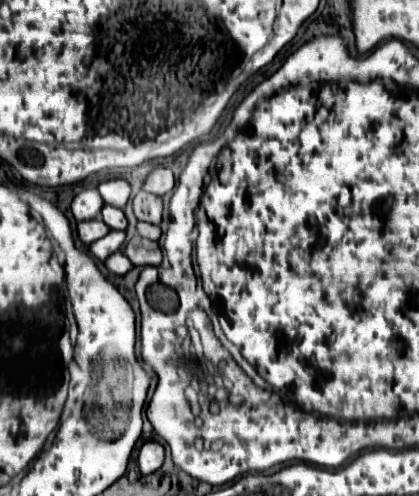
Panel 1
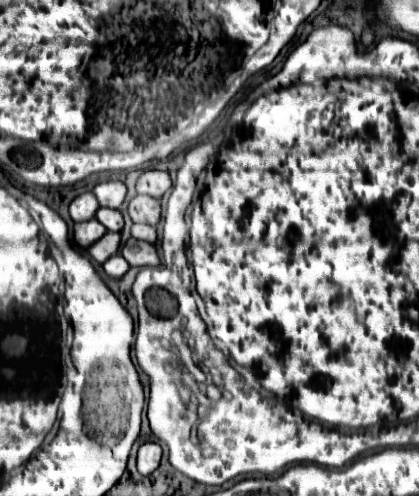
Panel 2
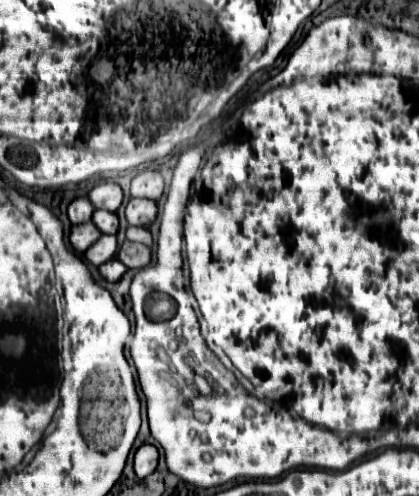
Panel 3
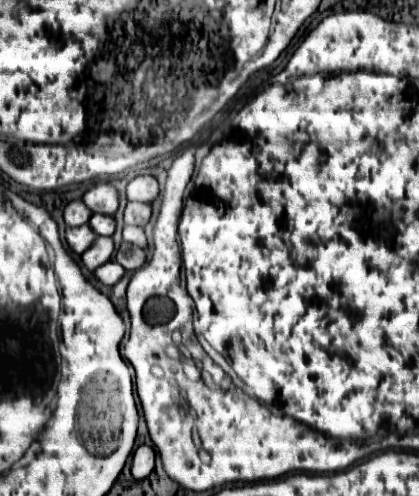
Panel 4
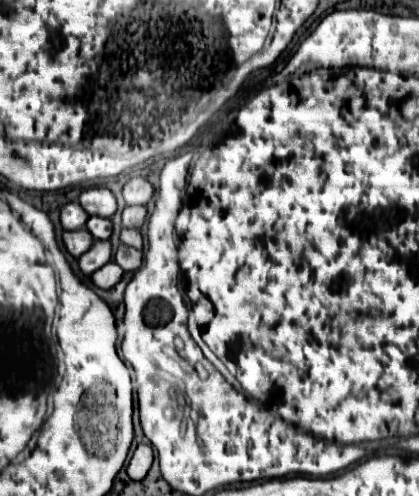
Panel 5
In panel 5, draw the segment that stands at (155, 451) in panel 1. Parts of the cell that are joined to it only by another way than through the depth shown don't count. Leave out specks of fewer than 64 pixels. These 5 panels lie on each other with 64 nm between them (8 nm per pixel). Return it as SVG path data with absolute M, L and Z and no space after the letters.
M138 444L138 448L134 450L134 456L130 460L130 466L128 466L128 476L132 480L142 480L148 474L152 460L154 460L152 448L146 444Z

